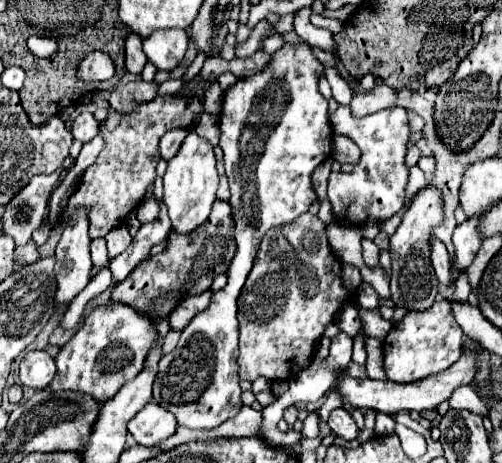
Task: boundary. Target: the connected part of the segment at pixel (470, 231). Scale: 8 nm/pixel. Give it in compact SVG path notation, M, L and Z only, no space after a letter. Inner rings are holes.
M465 219L453 233L455 269L467 269L479 251L485 235L479 235L479 219Z

